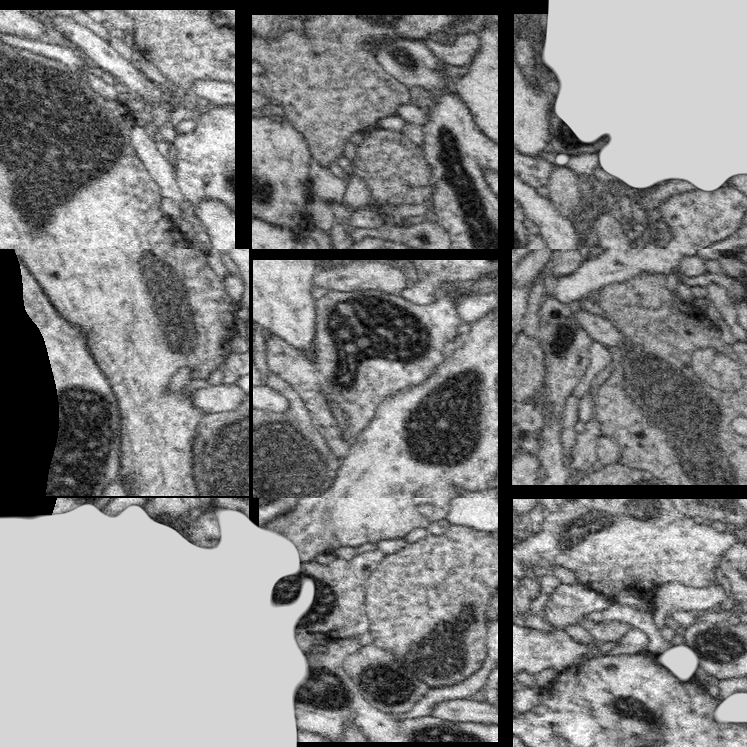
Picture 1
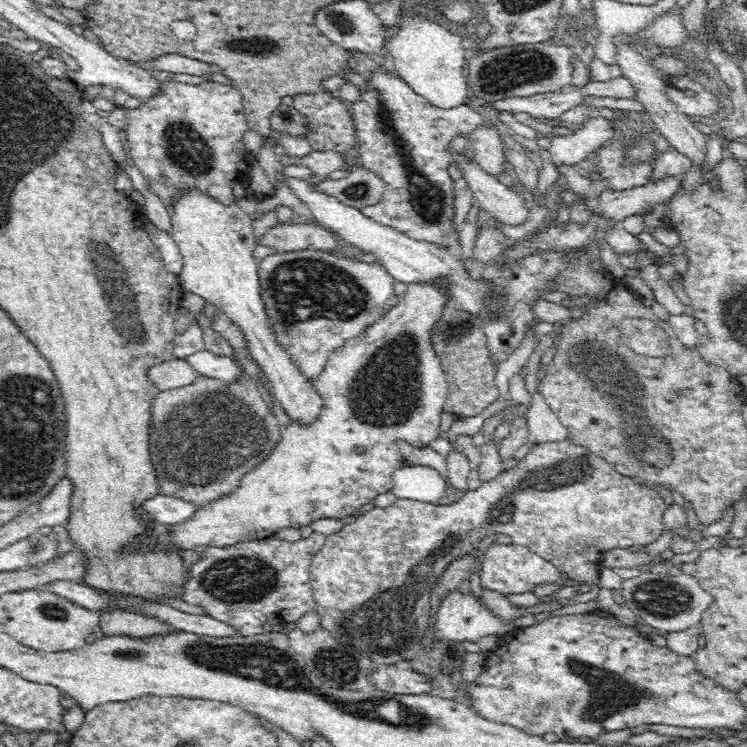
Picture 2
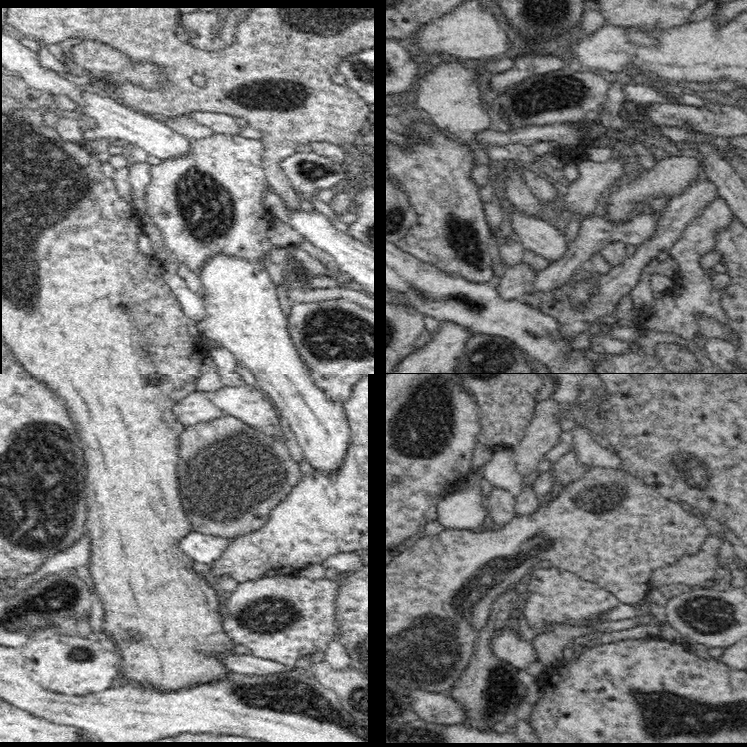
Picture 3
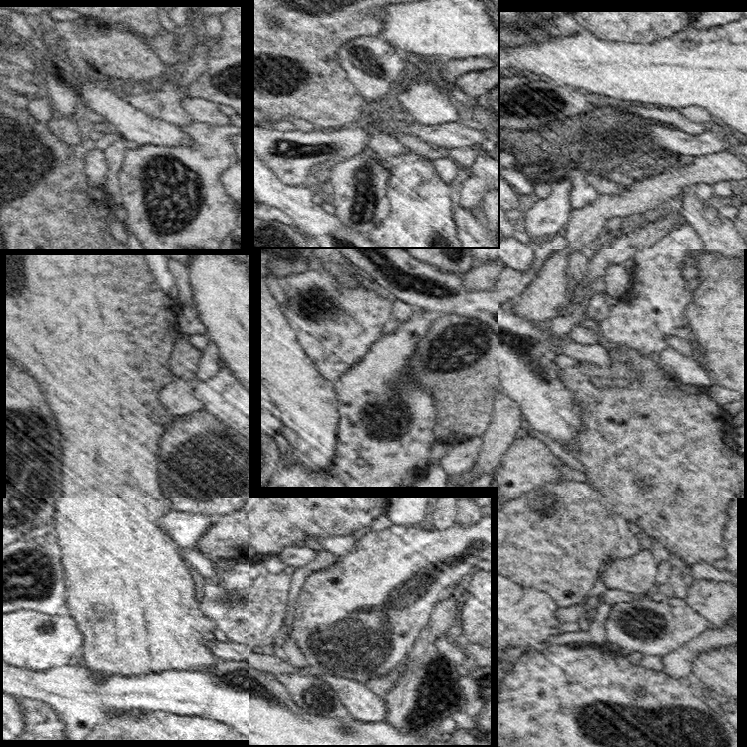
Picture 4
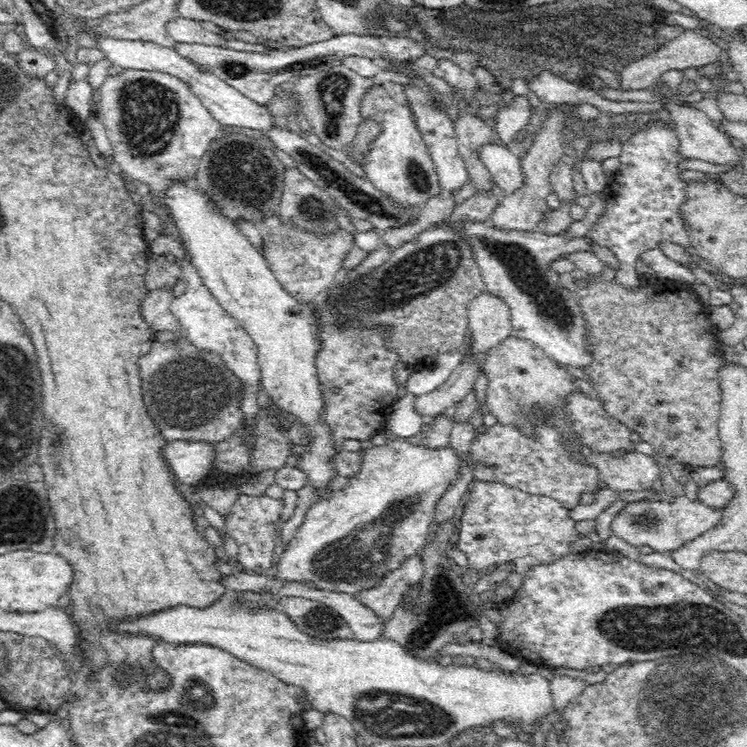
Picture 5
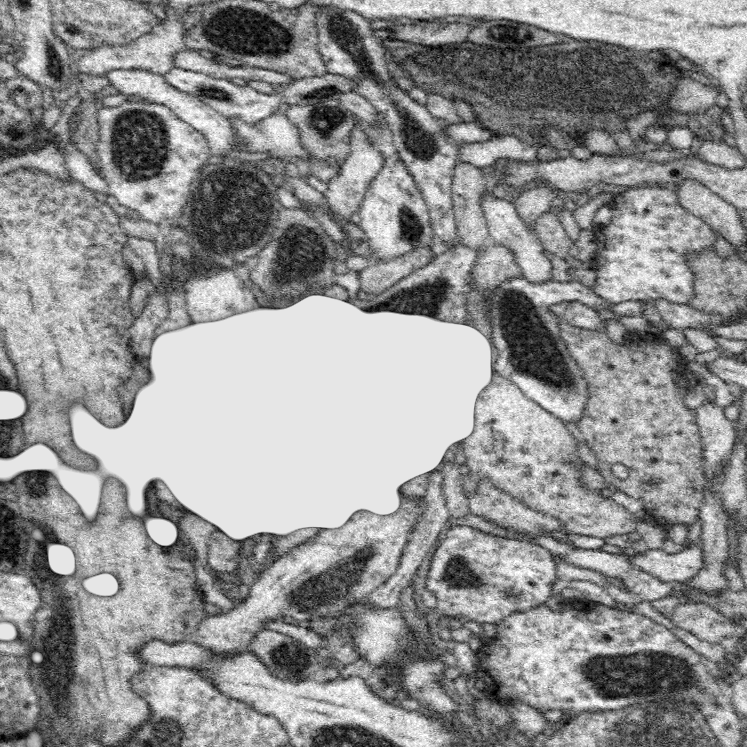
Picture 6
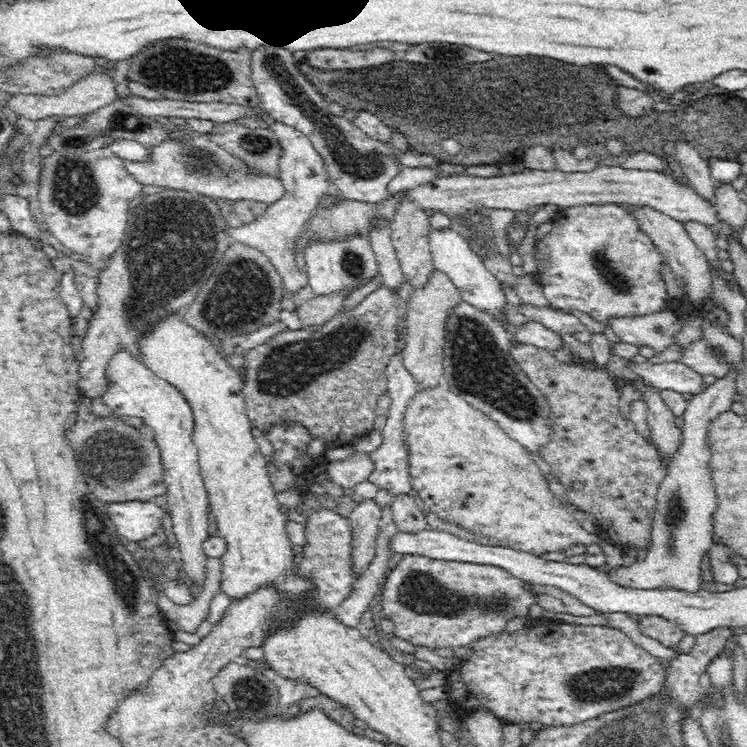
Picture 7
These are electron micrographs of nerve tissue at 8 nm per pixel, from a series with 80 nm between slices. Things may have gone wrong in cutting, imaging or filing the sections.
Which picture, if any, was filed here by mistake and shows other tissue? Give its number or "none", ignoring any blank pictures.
none

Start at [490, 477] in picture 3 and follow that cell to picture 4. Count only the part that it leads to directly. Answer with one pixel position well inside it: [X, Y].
[463, 453]

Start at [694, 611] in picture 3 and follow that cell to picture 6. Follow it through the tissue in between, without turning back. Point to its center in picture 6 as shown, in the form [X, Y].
[682, 566]

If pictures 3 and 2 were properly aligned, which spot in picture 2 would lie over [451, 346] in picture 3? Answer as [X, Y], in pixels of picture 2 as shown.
[406, 308]

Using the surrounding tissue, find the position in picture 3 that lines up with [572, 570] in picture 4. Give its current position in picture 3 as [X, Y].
[624, 558]

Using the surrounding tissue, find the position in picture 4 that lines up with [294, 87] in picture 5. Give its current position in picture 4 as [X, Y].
[318, 162]

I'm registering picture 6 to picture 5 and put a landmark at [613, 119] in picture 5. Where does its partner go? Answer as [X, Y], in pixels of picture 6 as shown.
[615, 172]

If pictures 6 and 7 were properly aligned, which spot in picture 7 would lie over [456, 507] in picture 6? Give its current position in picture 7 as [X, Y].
[421, 535]

